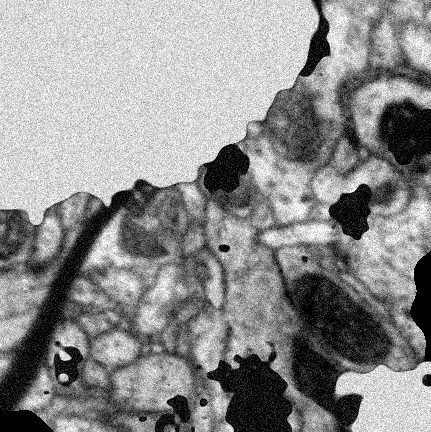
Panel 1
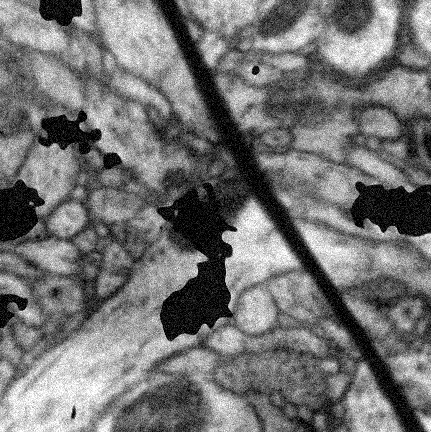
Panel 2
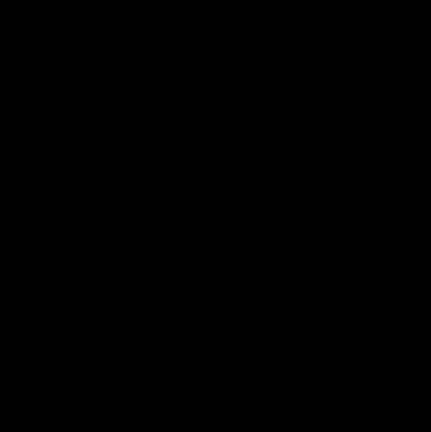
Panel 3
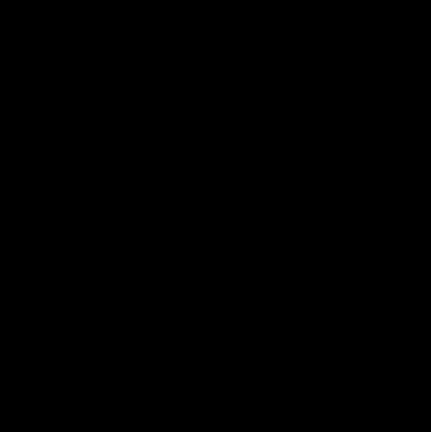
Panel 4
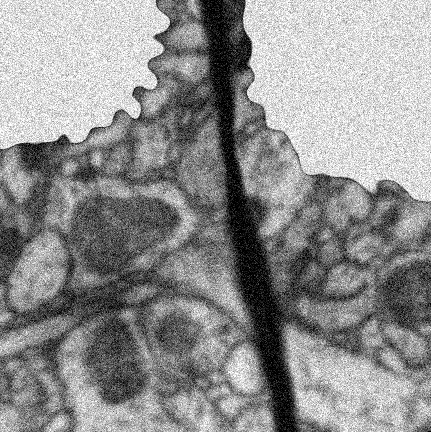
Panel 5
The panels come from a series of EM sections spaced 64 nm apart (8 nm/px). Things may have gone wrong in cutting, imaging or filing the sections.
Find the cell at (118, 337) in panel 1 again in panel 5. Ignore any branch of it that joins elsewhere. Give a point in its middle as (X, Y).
(354, 200)

